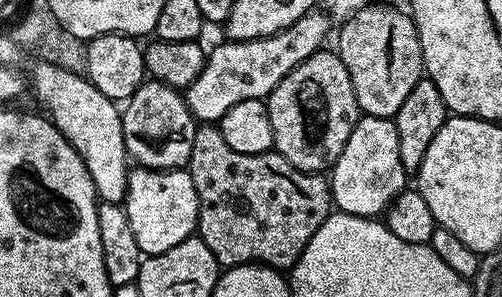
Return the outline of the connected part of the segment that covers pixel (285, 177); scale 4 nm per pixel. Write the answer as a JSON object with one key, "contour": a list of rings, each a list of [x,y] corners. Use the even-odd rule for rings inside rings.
{"contour":[[[204,123],[197,128],[196,134],[194,135],[194,151],[190,151],[190,159],[188,160],[186,168],[190,176],[194,179],[194,191],[198,191],[198,203],[200,204],[198,236],[201,241],[206,243],[206,247],[210,247],[216,264],[221,267],[259,263],[281,271],[291,270],[297,259],[302,255],[306,243],[314,235],[314,231],[318,231],[318,227],[322,227],[322,223],[334,209],[332,204],[332,190],[329,182],[325,180],[323,176],[315,173],[303,173],[298,167],[294,167],[289,163],[281,153],[275,151],[255,153],[254,155],[246,155],[245,153],[234,151],[226,143],[226,139],[222,139],[219,128],[212,123]]]}

